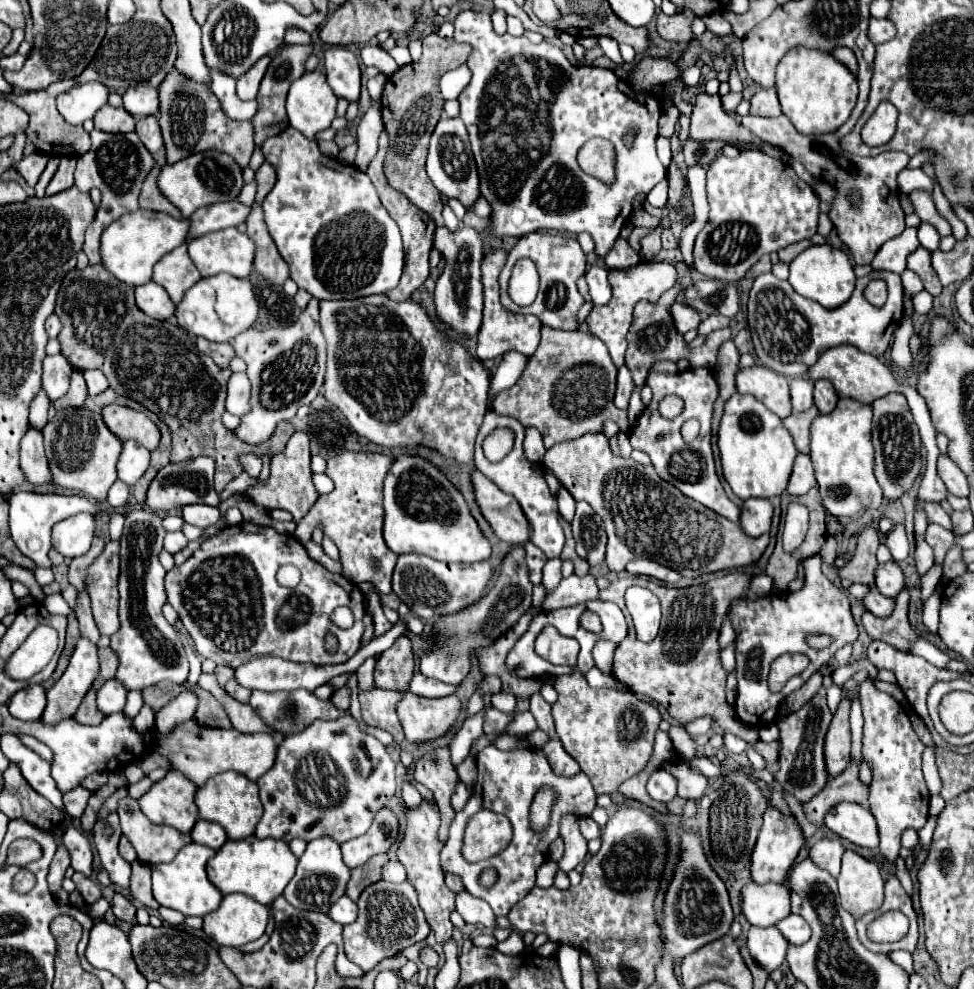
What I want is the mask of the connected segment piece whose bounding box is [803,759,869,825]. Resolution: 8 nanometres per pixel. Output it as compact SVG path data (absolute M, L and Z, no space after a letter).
M851 759L849 767L835 779L831 779L825 789L821 793L817 793L817 797L813 797L813 801L805 803L805 813L809 817L809 821L823 825L823 817L825 813L829 813L829 809L833 809L833 805L841 803L841 801L853 801L853 803L865 803L867 801L867 787L859 781L859 763Z

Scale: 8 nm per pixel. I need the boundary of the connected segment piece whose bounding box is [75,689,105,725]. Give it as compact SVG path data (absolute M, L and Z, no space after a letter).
M91 689L87 695L85 695L85 701L81 703L81 707L77 709L75 713L75 719L79 723L85 723L85 725L99 725L103 719L105 719L105 713L101 713L97 709L97 701L95 701L95 689Z

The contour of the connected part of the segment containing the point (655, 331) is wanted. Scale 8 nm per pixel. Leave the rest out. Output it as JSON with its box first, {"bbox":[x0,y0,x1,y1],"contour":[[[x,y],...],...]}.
{"bbox":[625,285,731,385],"contour":[[[675,285],[673,289],[669,289],[667,293],[661,295],[657,305],[651,305],[647,301],[639,301],[635,305],[633,311],[633,325],[627,333],[627,353],[625,353],[625,365],[631,369],[633,373],[633,381],[635,385],[643,385],[645,377],[649,373],[651,363],[659,361],[659,359],[671,359],[671,361],[679,361],[679,359],[687,359],[693,367],[713,367],[715,365],[715,355],[721,343],[725,343],[727,339],[731,339],[731,329],[725,327],[723,331],[715,333],[715,343],[705,343],[699,349],[689,349],[687,343],[683,341],[683,337],[673,329],[673,321],[671,321],[671,313],[669,313],[669,305],[677,299],[677,293],[681,293],[681,285]]]}

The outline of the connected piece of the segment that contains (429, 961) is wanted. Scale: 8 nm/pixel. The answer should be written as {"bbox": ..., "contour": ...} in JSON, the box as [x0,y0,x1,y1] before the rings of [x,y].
{"bbox":[419,947,439,967],"contour":[[[423,947],[419,951],[419,959],[427,965],[427,967],[437,967],[437,961],[439,961],[439,955],[435,953],[433,947]]]}

